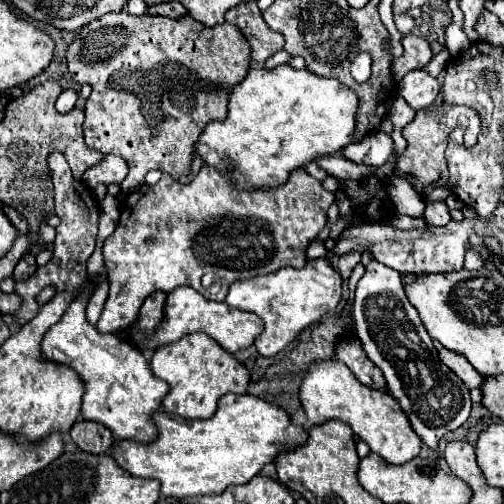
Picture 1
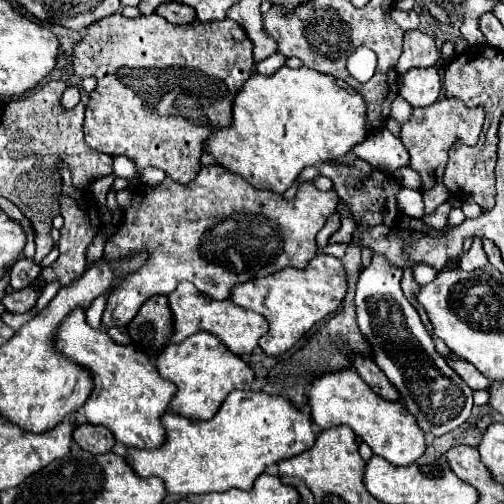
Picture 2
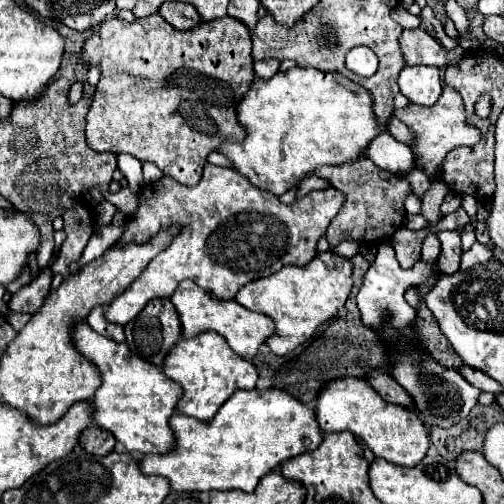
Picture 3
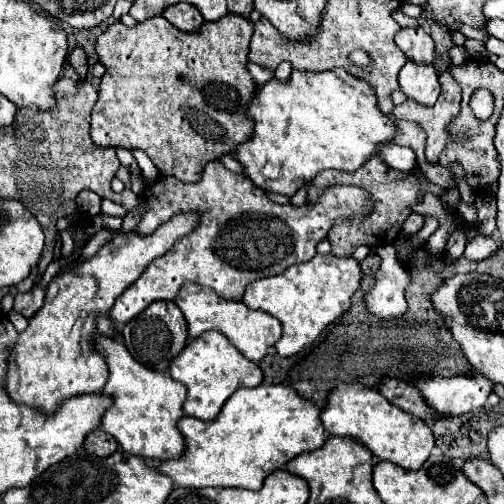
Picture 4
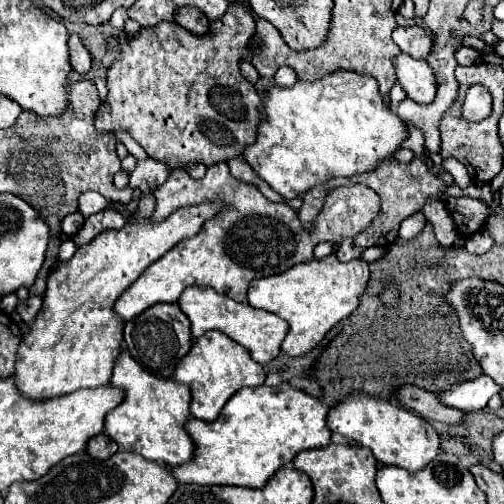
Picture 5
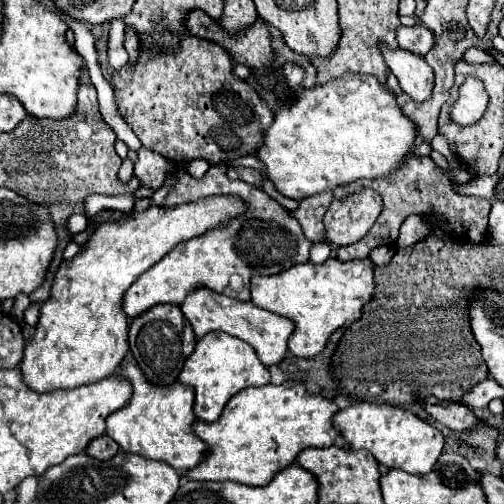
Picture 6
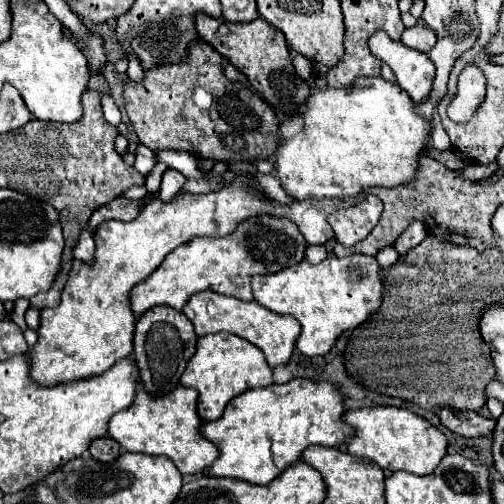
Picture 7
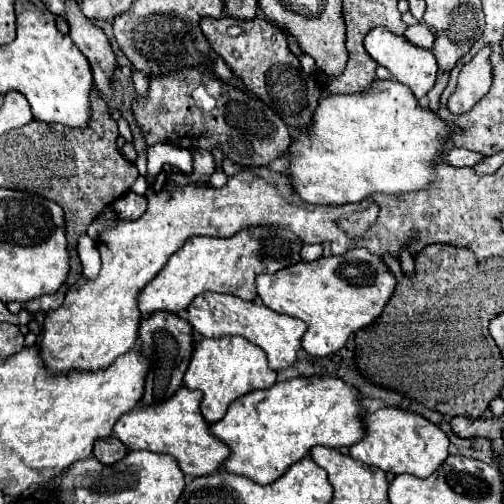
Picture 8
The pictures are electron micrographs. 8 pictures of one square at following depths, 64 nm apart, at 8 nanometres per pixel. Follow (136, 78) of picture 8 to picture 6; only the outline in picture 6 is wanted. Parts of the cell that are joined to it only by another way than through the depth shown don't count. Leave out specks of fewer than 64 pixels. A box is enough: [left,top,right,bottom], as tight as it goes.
[124,27,139,64]

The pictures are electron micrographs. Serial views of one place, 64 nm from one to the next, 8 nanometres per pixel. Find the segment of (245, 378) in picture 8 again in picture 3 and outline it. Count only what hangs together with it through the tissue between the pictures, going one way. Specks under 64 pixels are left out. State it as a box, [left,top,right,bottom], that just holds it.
[162,332,258,420]

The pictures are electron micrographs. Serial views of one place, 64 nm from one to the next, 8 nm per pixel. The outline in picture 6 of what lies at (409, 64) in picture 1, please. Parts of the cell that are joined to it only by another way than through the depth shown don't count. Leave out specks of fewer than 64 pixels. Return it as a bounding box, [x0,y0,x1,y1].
[398,24,496,64]

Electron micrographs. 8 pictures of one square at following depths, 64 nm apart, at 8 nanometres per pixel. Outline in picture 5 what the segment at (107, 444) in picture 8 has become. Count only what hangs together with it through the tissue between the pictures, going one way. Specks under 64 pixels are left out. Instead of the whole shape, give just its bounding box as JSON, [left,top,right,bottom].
[86,434,118,460]

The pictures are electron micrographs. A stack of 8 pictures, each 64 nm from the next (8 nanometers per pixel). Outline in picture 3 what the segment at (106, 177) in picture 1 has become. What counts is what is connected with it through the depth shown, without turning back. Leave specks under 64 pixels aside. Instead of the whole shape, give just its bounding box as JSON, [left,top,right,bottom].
[118,154,142,192]

